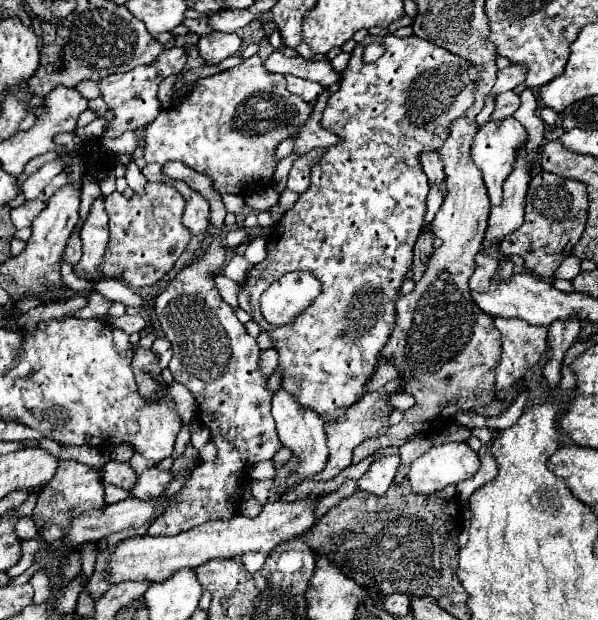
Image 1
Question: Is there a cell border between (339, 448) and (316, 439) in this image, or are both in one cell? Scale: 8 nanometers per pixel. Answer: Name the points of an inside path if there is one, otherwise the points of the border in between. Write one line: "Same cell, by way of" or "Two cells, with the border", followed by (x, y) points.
Two cells, with the border (306, 479), (307, 476), (324, 469), (329, 455), (325, 420)

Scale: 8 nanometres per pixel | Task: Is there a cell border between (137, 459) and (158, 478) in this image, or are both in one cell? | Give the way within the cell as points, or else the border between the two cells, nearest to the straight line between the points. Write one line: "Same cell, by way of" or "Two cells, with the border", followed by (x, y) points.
Two cells, with the border (137, 478), (140, 478), (142, 476), (142, 473), (146, 469), (157, 466)

